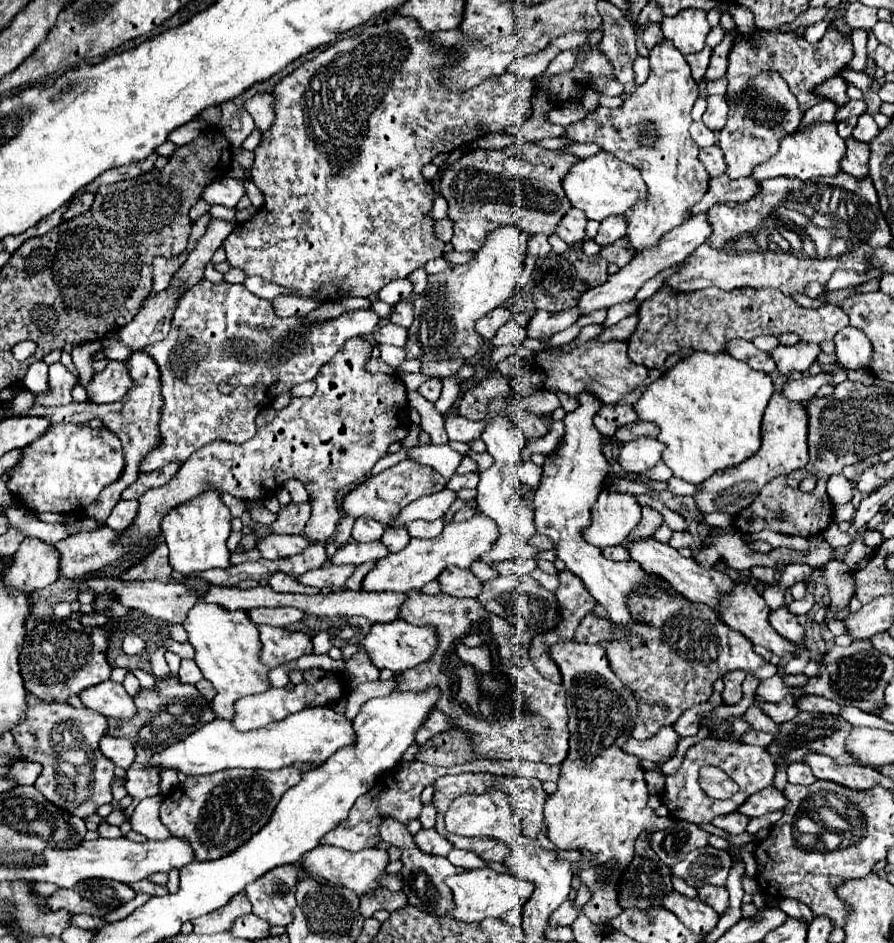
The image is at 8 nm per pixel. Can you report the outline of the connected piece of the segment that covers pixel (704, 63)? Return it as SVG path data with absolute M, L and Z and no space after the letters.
M705 46L701 52L697 54L689 54L687 56L687 64L691 66L691 76L693 80L699 84L705 78L705 70L709 66L709 56L711 56L711 48Z

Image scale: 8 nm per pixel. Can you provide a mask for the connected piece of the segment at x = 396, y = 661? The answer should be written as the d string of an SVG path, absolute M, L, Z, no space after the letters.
M405 620L391 624L373 624L369 634L361 640L361 648L369 654L375 668L387 668L393 674L401 674L421 662L427 662L433 656L433 652L437 650L437 632L429 630L429 626L409 626L409 622Z

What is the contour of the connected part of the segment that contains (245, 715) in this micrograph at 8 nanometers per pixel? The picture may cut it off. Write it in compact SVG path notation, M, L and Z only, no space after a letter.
M313 668L313 670L305 670L303 676L305 676L305 680L301 684L297 684L293 690L269 690L265 694L241 698L241 702L237 702L237 714L235 714L235 718L231 722L241 732L263 728L263 726L267 726L271 722L279 722L279 720L287 718L289 714L295 714L295 712L299 712L303 708L309 708L309 706L329 706L333 700L341 698L343 692L345 692L343 680L337 674L331 674L327 670Z

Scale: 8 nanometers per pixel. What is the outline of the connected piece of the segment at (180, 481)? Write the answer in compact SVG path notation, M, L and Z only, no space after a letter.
M365 338L345 342L345 346L321 366L315 378L315 394L311 398L293 398L291 404L277 412L271 424L259 428L249 442L231 444L215 440L197 450L165 488L149 490L149 494L139 498L137 516L119 534L119 542L135 544L141 538L155 538L157 524L173 506L195 498L207 488L251 502L277 494L289 478L301 480L309 496L313 496L313 512L305 526L305 536L311 542L331 540L341 518L335 494L363 480L375 462L387 454L389 444L401 442L411 426L403 380L395 374L369 374L365 370L371 348L371 342Z

